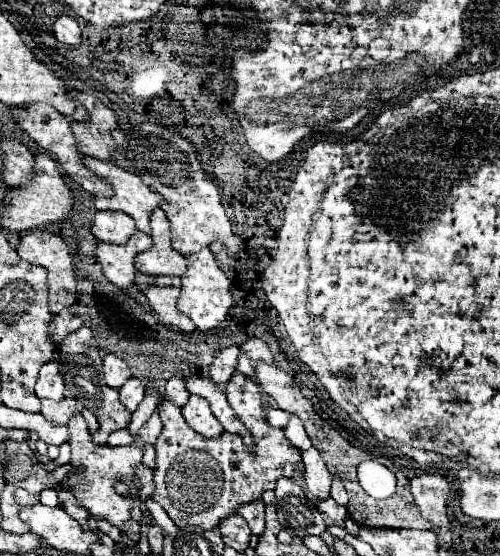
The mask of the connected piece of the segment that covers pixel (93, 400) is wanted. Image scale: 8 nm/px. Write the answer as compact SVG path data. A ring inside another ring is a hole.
M82 325L78 331L64 337L62 345L58 347L58 365L64 377L66 395L76 397L86 409L90 409L98 423L100 431L92 433L92 439L96 445L104 445L106 437L116 429L126 429L130 423L130 411L118 401L118 391L112 387L106 387L102 379L102 351L98 347L98 339L92 327Z

